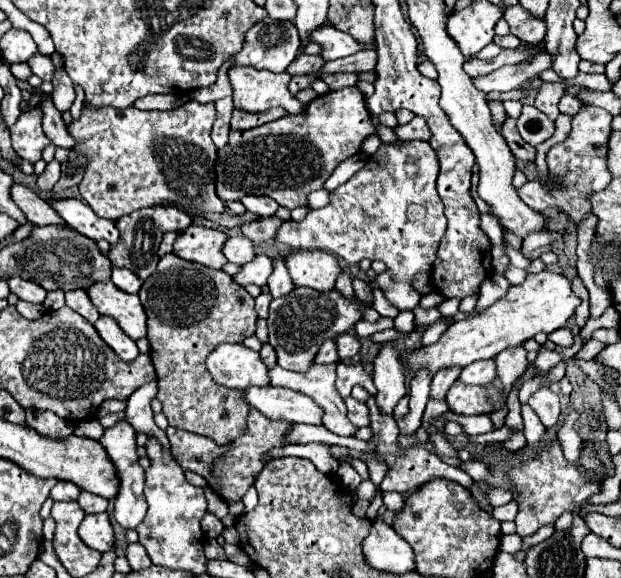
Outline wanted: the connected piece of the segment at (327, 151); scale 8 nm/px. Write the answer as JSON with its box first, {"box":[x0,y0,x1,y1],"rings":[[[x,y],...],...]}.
{"box":[217,87,373,209],"rings":[[[357,87],[319,95],[301,115],[285,115],[249,131],[231,131],[227,147],[217,155],[217,195],[227,203],[245,195],[265,195],[287,209],[307,205],[307,195],[321,189],[333,169],[355,155],[365,135],[373,131],[365,97]]]}

